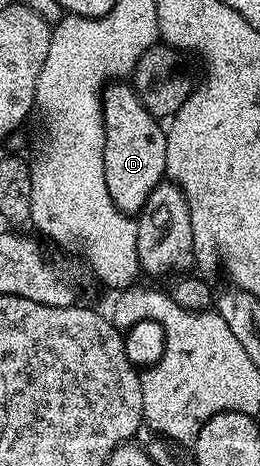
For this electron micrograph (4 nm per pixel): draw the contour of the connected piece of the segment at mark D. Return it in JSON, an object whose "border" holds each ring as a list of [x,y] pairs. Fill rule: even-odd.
{"border":[[[116,80],[105,86],[104,113],[104,175],[106,192],[120,211],[129,216],[139,215],[150,192],[166,178],[165,127],[142,104],[135,89],[127,81]]]}

